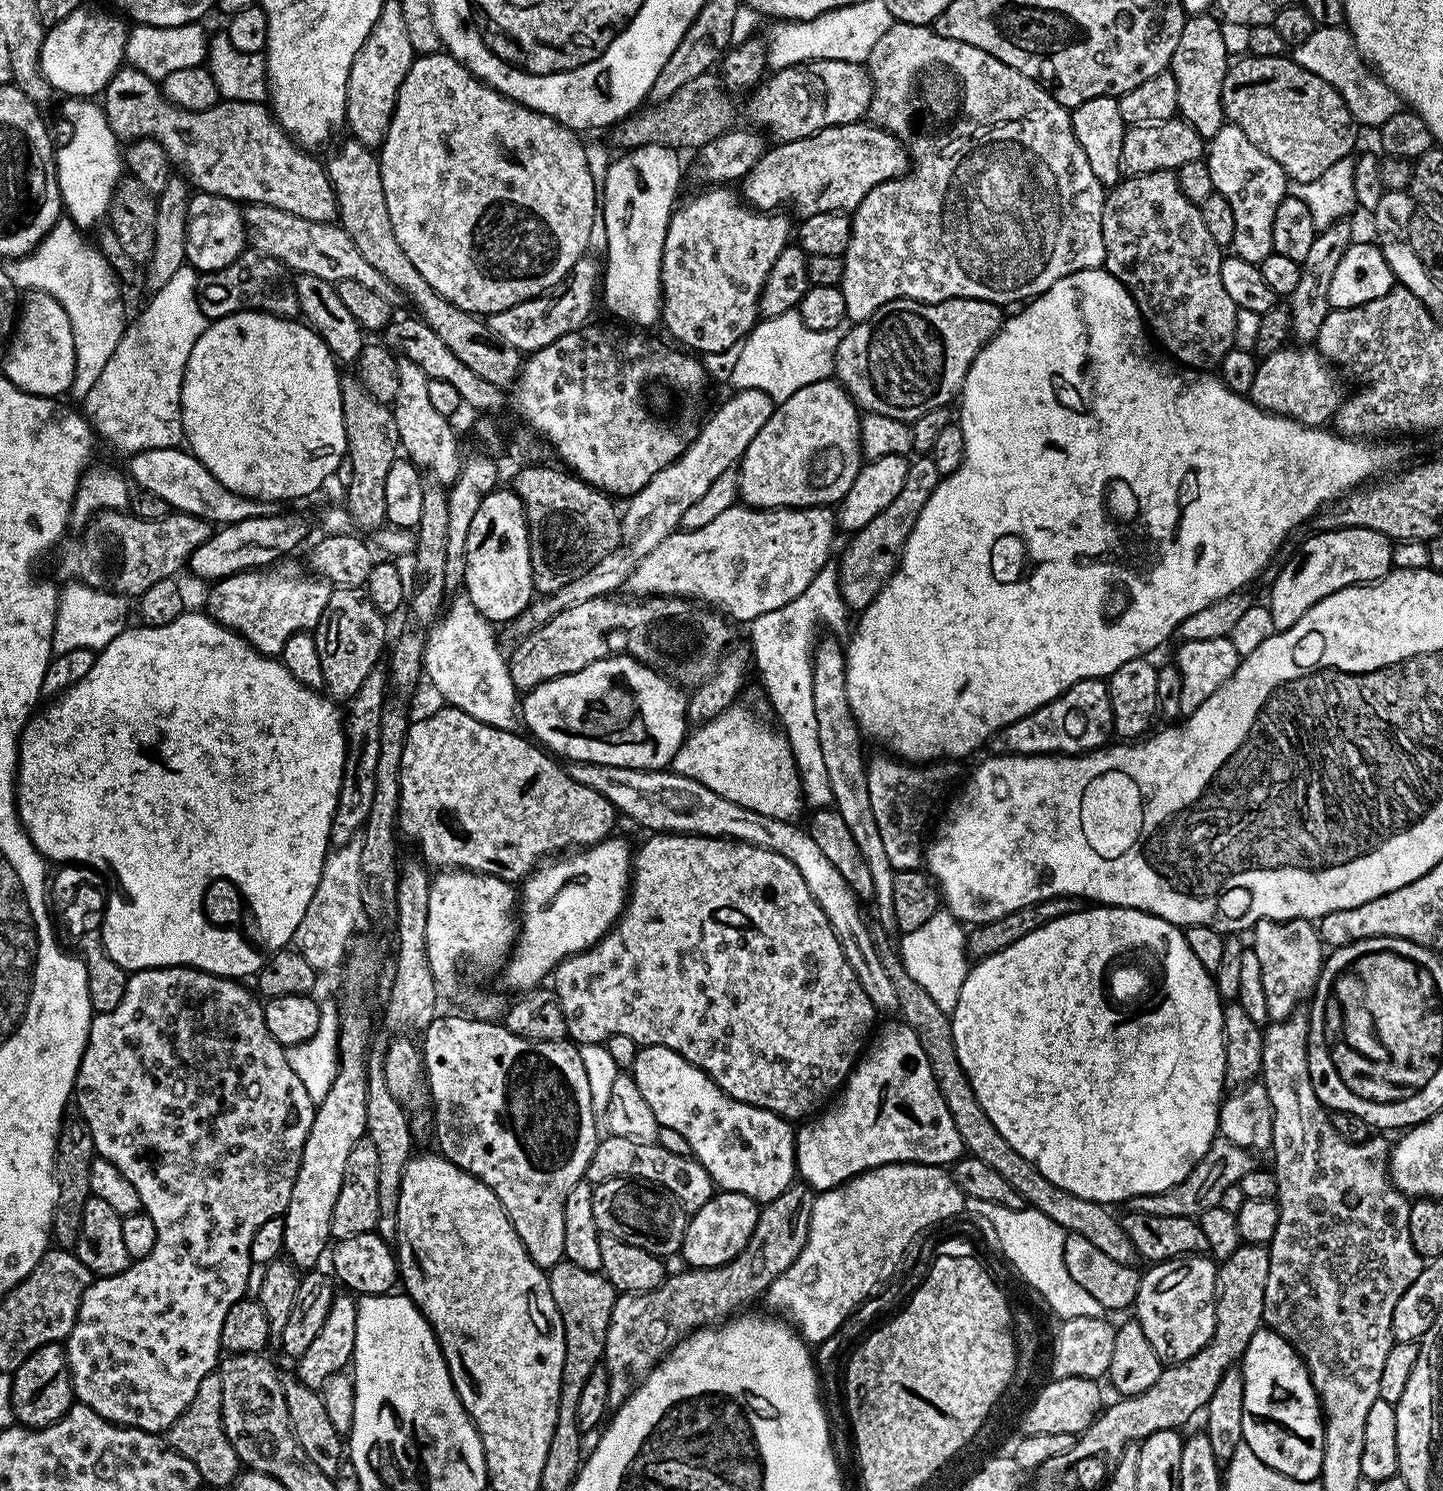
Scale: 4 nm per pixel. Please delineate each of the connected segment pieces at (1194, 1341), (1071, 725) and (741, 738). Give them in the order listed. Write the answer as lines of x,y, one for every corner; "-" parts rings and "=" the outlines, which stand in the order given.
1201,1254
1161,1260
1149,1268
1152,1269
1140,1277
1134,1318
1142,1326
1142,1334
1146,1334
1150,1346
1154,1346
1161,1365
1181,1364
1194,1358
1214,1334
1218,1264
=
1101,678
1078,682
1046,706
1026,714
1026,718
1010,722
992,737
990,748
993,753
1013,756
1050,756
1056,753
1075,756
1105,747
1112,735
1110,690
1107,679
=
742,704
732,705
692,731
676,751
671,771
701,782
728,801
763,816
790,822
800,818
798,816
804,811
806,801
800,772
786,735
764,726

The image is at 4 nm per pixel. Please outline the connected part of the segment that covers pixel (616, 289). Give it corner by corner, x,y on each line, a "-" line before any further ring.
647,144
620,154
602,176
602,230
603,239
608,248
608,261
602,264
602,304
612,316
620,320
629,320
632,326
652,324
662,316
662,293
660,291
660,271
664,239
668,233
668,221
671,220
674,205
677,203
676,191
682,180
682,164
677,149
661,144

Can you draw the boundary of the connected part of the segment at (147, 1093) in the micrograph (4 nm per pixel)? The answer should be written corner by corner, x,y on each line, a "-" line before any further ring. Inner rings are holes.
183,966
178,968
144,968
140,972
131,973
126,986
126,994
122,994
122,1002
118,1002
118,1006
114,1006
114,1010
97,1012
93,1015
90,1034
88,1035
88,1045
76,1075
74,1104
80,1107
77,1108
79,1115
83,1116
88,1124
97,1153
103,1159
109,1160
114,1166
118,1166
118,1170
122,1170
122,1174
126,1174
126,1178
130,1178
130,1183
134,1185
134,1190
140,1196
143,1211
148,1213
151,1220
156,1221
154,1250
150,1250
150,1254
146,1258
132,1260
124,1272
93,1279
92,1284
86,1290
86,1294
82,1294
80,1305
78,1306
78,1318
74,1322
74,1330
66,1341
68,1371
72,1373
73,1397
79,1403
85,1404
90,1410
94,1410
102,1418
109,1420
112,1424
123,1424
125,1428
137,1428
143,1432
154,1432
157,1434
171,1428
172,1423
182,1414
182,1410
186,1410
186,1406
190,1406
190,1401
194,1399
194,1394
198,1390
198,1385
202,1382
202,1378
206,1378
206,1374
210,1374
217,1367
218,1361
222,1356
220,1339
222,1338
222,1322
226,1322
226,1310
230,1310
230,1306
234,1306
234,1302
245,1299
246,1296
247,1276
250,1274
250,1268
253,1264
251,1260
251,1243
254,1240
254,1234
258,1233
258,1228
268,1219
273,1219
275,1216
283,1217
284,1211
288,1208
290,1190
294,1190
294,1182
298,1178
298,1166
302,1162
302,1150
306,1146
306,1138
310,1134
310,1126
314,1122
316,1105
313,1104
310,1094
306,1094
306,1089
303,1088
301,1080
294,1075
294,1070
290,1070
290,1062
286,1062
286,1049
284,1045
276,1041
274,1034
270,1034
270,1030
266,1030
263,1003
251,991
248,993
240,984
243,983
236,978
215,976
197,968
186,968

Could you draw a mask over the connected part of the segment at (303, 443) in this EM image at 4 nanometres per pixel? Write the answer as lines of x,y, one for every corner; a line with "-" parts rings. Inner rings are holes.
235,312
224,316
221,320
209,323
207,330
194,342
194,350
190,350
190,362
186,362
184,381
182,382
182,426
184,439
193,456
198,457
202,466
222,482
230,490
243,496
253,496
256,500
296,500
299,496
308,496
316,492
324,483
331,481
336,475
340,461
348,455
348,439
344,429
342,414
342,394
340,393
341,369
332,351
322,342
320,333
307,323
296,318
271,316
268,312

